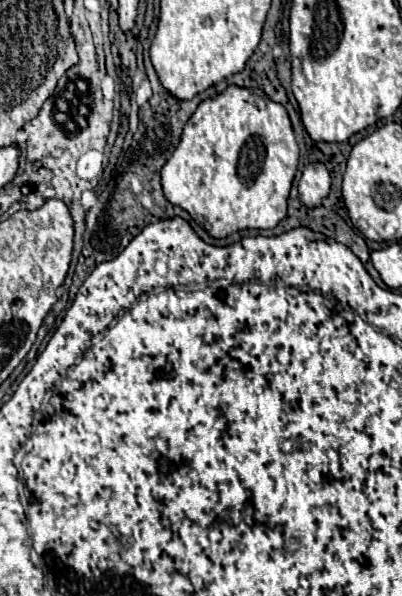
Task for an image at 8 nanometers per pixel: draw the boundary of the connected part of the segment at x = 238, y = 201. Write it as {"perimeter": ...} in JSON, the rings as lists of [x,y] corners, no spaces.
{"perimeter":[[[228,84],[228,88],[212,98],[206,98],[204,102],[200,102],[200,106],[196,108],[196,112],[190,116],[190,120],[184,124],[182,130],[182,138],[178,148],[172,152],[172,156],[166,160],[166,164],[162,166],[160,174],[162,174],[162,188],[164,188],[164,196],[166,200],[170,200],[176,206],[182,206],[210,236],[214,238],[226,238],[232,232],[238,230],[246,230],[246,228],[274,228],[284,216],[286,216],[286,200],[292,187],[292,180],[296,174],[296,166],[298,166],[298,142],[288,118],[288,112],[282,104],[272,102],[268,96],[264,96],[262,90],[254,90],[254,88],[240,88],[234,84]]]}

